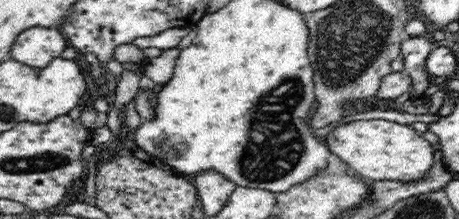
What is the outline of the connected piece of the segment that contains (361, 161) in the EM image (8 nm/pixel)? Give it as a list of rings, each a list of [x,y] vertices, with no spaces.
[[[370,119],[340,125],[327,135],[326,143],[331,153],[348,164],[356,173],[369,181],[417,182],[429,176],[438,157],[435,146],[408,125]]]

